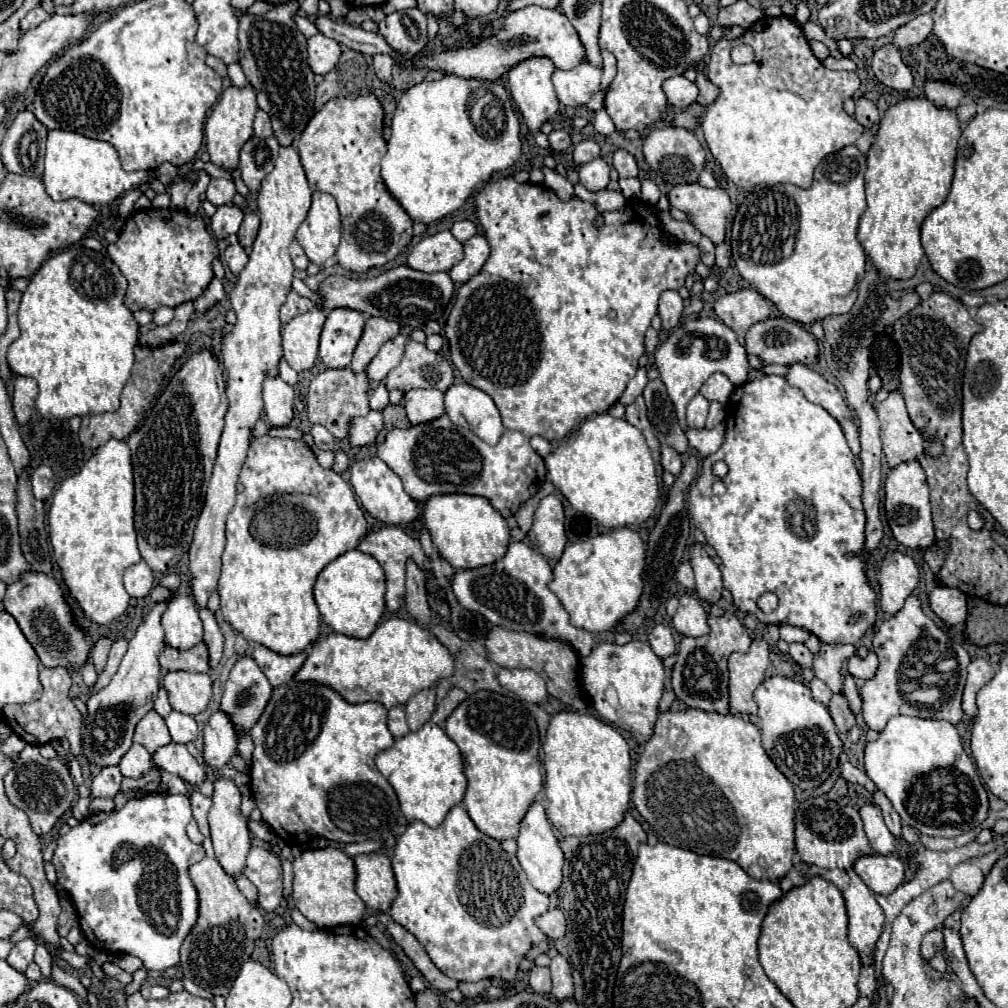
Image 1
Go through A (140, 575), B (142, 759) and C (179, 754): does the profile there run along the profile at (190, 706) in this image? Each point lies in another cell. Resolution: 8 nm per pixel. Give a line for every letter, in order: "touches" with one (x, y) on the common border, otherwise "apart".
A: apart
B: apart
C: apart

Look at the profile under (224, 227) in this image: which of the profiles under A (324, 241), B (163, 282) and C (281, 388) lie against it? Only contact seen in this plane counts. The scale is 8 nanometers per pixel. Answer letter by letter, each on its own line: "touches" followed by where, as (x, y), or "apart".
A: apart
B: touches (210, 231)
C: apart

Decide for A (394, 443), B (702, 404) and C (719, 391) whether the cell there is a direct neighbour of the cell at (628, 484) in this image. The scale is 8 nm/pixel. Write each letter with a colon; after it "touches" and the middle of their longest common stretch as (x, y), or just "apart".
A: touches (545, 468)
B: apart
C: apart

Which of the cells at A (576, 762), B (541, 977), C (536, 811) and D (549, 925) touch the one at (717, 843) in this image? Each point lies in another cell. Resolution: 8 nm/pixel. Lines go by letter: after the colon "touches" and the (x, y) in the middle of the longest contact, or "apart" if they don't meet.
A: touches (632, 781)
B: apart
C: apart
D: apart

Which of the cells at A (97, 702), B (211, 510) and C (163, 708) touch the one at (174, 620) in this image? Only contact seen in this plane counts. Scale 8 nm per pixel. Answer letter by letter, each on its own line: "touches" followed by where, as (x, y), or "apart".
A: touches (161, 622)
B: touches (193, 599)
C: apart

